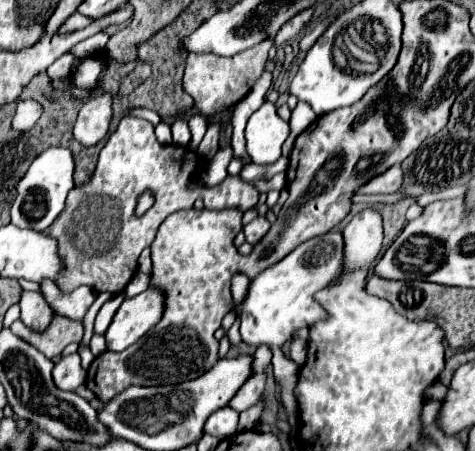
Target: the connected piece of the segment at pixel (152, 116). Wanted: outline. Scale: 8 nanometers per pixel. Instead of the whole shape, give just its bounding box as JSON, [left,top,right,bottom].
[127,108,162,127]

